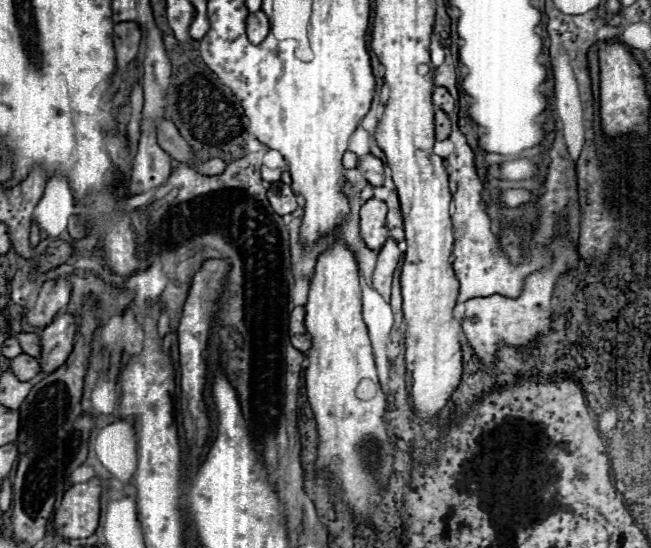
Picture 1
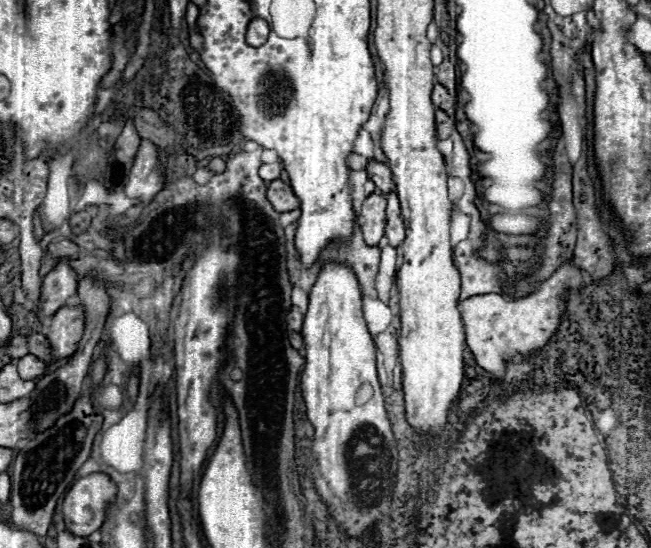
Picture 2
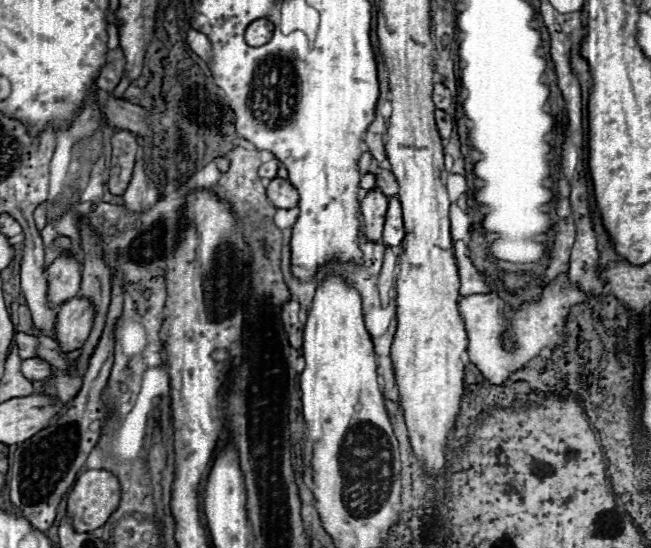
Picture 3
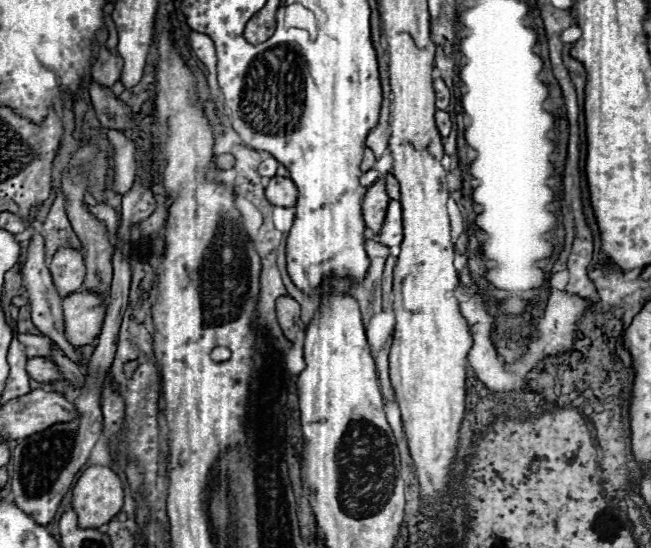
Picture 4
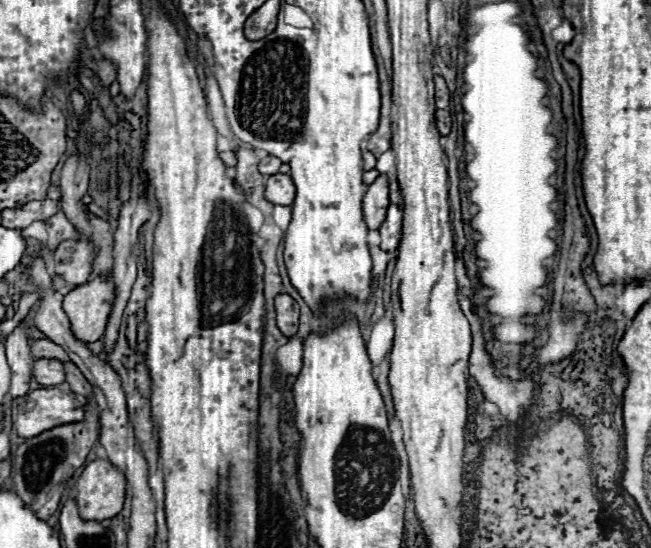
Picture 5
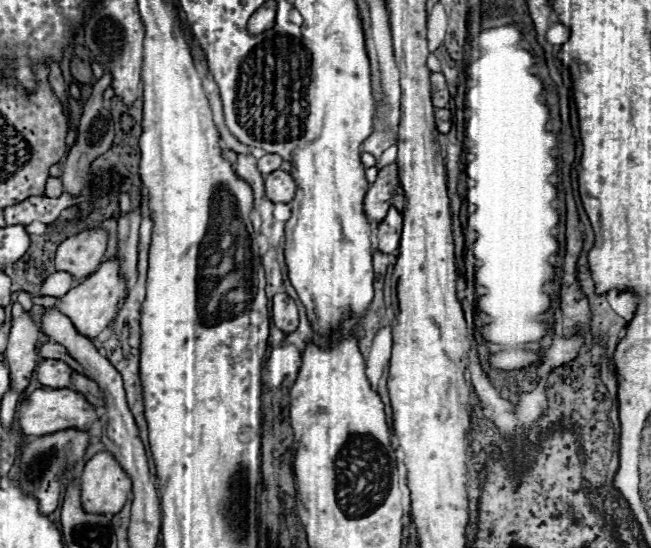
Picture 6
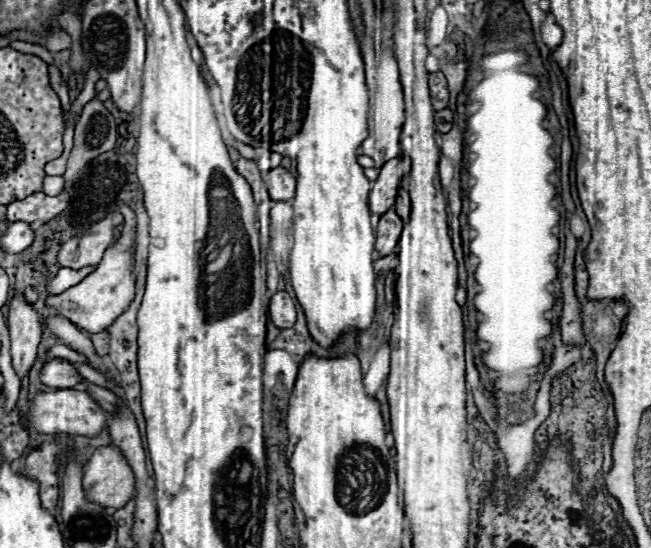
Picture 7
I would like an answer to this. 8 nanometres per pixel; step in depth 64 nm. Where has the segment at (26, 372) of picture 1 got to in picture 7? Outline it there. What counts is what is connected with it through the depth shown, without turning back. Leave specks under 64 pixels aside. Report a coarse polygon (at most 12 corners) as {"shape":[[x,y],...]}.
{"shape":[[52,358],[40,372],[42,384],[74,388],[80,376],[70,362]]}

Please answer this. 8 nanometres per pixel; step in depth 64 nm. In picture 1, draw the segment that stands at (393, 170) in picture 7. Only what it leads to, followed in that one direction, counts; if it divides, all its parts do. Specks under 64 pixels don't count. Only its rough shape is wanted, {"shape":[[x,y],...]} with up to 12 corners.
{"shape":[[368,200],[360,208],[360,230],[370,250],[388,240],[386,204]]}

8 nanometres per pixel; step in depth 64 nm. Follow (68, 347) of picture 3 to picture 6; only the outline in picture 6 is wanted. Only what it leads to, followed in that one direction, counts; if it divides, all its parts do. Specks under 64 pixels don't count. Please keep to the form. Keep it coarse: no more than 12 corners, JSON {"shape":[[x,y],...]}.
{"shape":[[118,258],[62,298],[36,298],[94,340],[116,318],[126,296]]}

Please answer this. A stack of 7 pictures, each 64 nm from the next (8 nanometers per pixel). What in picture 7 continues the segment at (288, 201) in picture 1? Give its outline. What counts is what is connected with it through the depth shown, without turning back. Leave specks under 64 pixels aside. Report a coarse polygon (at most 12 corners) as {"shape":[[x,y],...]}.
{"shape":[[274,168],[264,176],[272,200],[292,200],[296,178]]}

